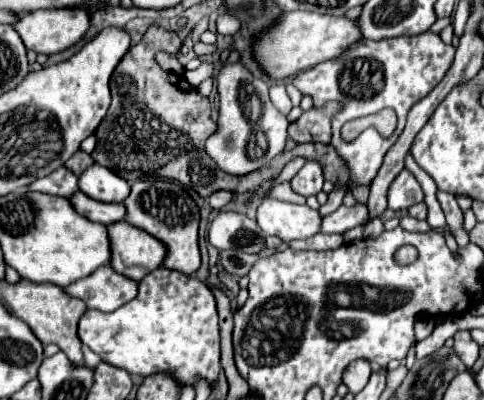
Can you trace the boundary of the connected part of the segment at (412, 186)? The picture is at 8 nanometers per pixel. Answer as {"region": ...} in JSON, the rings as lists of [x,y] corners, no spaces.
{"region":[[[404,168],[398,178],[392,182],[388,190],[388,208],[392,210],[402,210],[412,204],[418,204],[424,200],[424,192],[416,178]]]}

